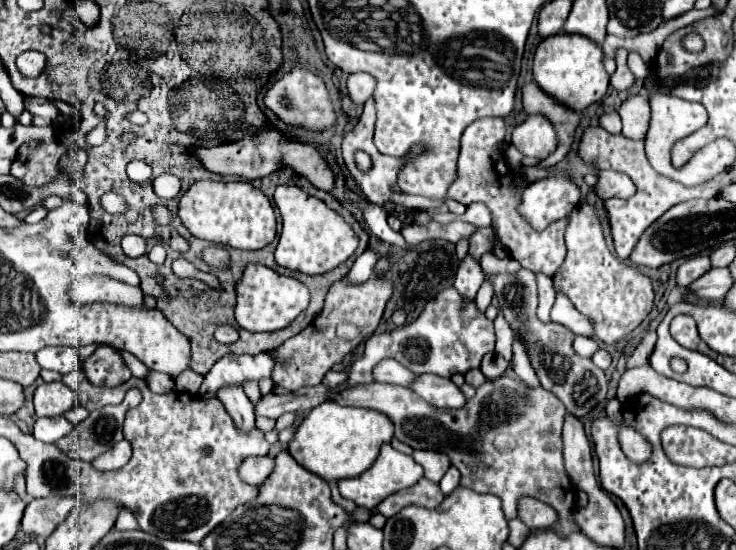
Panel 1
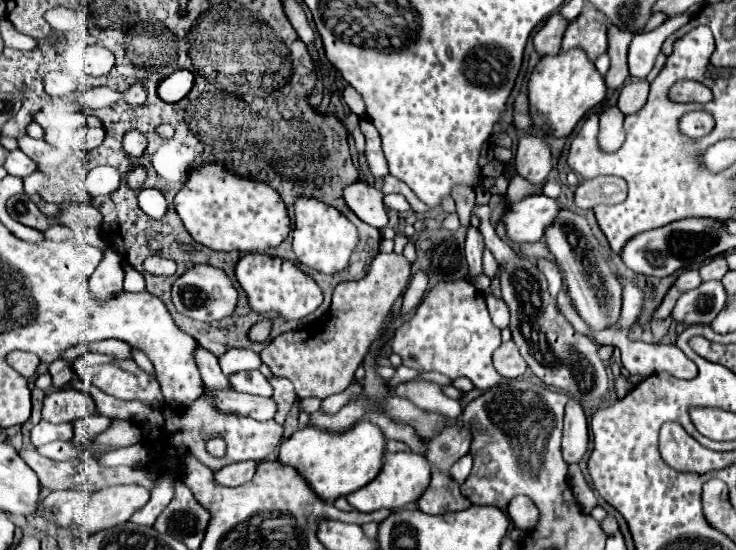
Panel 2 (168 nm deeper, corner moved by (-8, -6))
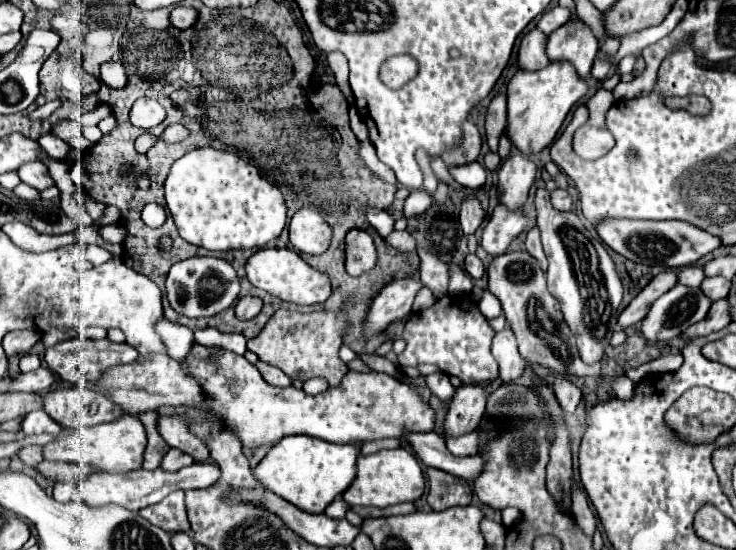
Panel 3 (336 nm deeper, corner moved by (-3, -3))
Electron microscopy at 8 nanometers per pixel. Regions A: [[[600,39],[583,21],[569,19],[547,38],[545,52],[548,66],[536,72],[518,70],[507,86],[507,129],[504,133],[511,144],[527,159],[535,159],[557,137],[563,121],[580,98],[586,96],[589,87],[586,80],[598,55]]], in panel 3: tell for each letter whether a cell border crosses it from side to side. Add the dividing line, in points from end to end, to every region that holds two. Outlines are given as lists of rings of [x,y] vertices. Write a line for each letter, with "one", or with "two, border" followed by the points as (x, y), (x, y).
A: two, border (549, 62), (555, 60), (568, 61), (584, 79)

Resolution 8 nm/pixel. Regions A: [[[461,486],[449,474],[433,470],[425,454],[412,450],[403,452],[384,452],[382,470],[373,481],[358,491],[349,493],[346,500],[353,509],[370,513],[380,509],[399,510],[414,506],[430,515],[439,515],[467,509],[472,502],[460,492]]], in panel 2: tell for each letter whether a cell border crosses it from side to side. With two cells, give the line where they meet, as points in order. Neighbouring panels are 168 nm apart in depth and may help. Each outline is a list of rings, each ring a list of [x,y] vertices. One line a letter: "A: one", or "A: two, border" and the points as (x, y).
A: two, border (433, 470), (427, 486), (414, 502), (414, 505)

